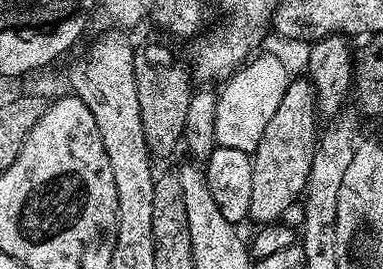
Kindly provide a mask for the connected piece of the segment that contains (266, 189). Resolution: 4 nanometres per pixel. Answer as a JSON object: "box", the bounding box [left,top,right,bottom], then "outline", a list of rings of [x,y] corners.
{"box":[249,77,317,224],"outline":[[[306,77],[292,78],[285,89],[285,97],[281,97],[281,105],[277,105],[277,113],[273,113],[269,125],[265,125],[265,133],[261,133],[261,141],[251,160],[253,190],[249,197],[249,216],[252,220],[256,219],[256,224],[280,222],[283,214],[294,203],[296,206],[306,192],[317,142],[315,119],[317,108],[311,80]]]}

